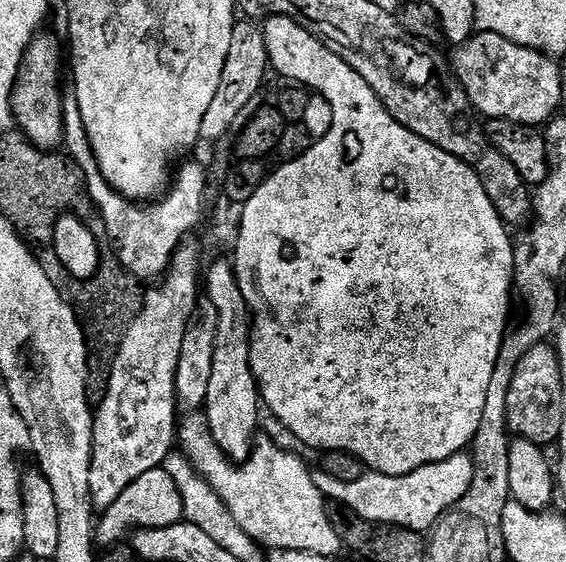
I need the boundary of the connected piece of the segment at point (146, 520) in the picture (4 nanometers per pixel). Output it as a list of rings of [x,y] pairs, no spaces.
[[[161,466],[154,470],[146,470],[142,478],[134,478],[122,494],[118,494],[109,508],[103,509],[101,518],[94,528],[94,540],[97,545],[116,544],[129,530],[137,528],[161,528],[172,526],[184,520],[184,507],[182,506],[182,494],[178,494],[178,486],[174,478],[168,473],[167,467]]]

